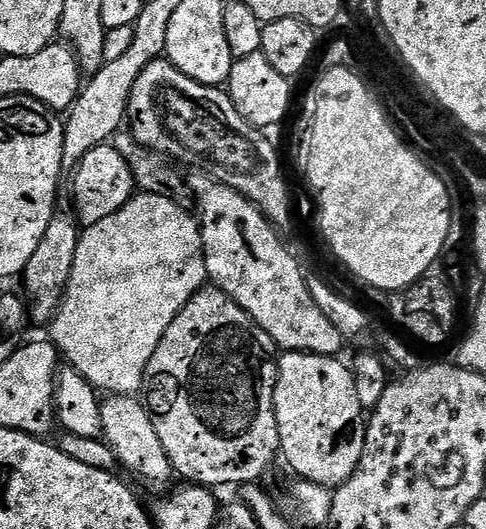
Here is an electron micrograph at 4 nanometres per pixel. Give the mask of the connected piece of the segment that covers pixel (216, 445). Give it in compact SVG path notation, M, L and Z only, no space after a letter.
M205 286L201 291L196 292L195 297L183 307L181 314L177 314L177 318L169 322L169 330L165 330L157 350L153 350L153 358L149 358L149 366L143 375L141 396L152 418L157 437L160 438L165 454L168 455L171 467L179 476L183 475L187 479L184 481L195 486L206 486L208 489L216 490L215 488L223 488L226 484L236 484L236 486L254 484L262 481L262 476L270 470L275 456L277 460L281 452L279 427L275 417L275 379L279 376L276 352L277 349L272 344L269 334L265 334L265 330L261 330L261 326L257 326L253 318L249 318L249 314L241 310L237 302L233 302L220 288L214 286Z

